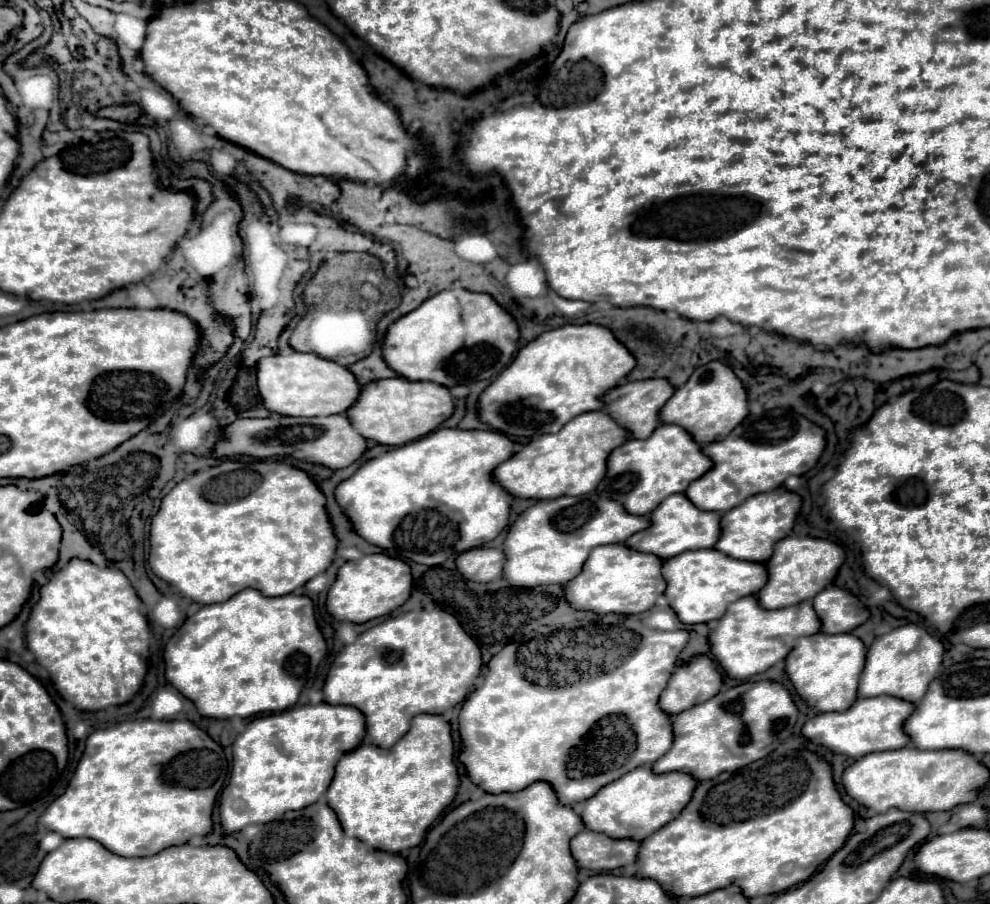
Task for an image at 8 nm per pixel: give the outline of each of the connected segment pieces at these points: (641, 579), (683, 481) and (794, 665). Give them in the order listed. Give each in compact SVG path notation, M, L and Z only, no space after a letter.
M603 545L595 547L583 563L583 571L563 585L565 599L569 607L577 611L591 611L597 615L619 613L637 615L655 605L655 597L665 591L665 581L661 577L661 559L649 553L633 551L625 545Z
M659 425L647 439L627 439L607 457L605 479L597 487L597 495L605 495L623 503L631 515L649 515L667 495L683 493L691 481L711 469L711 459L703 455L687 431L679 425Z
M815 633L799 637L795 647L785 659L785 675L793 683L797 695L815 711L845 711L855 703L855 687L859 685L859 673L865 663L865 645L851 633L825 635Z

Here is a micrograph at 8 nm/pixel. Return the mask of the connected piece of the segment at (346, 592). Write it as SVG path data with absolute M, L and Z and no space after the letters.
M363 555L361 559L347 561L339 567L331 589L327 591L325 609L337 621L367 623L403 605L411 595L411 583L411 569L403 561L387 555Z

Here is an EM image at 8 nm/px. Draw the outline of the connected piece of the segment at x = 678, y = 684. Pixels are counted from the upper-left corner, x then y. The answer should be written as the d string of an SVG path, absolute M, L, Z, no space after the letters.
M695 657L689 665L677 667L671 675L663 697L659 697L659 707L667 715L677 715L695 703L703 703L719 693L721 673L709 657Z

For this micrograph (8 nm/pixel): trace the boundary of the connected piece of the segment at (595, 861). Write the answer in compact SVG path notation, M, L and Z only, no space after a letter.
M579 831L571 843L571 855L583 869L615 869L635 863L639 843L631 839L609 839L595 831Z

